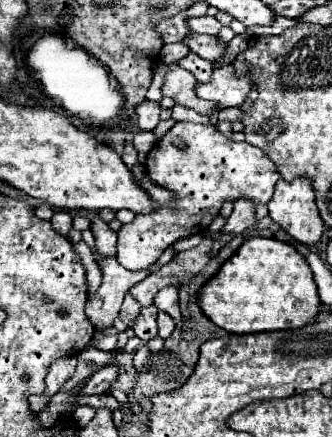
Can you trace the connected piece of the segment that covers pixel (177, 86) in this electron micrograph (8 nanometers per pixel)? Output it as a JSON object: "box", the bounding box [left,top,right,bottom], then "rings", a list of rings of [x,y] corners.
{"box":[162,63,214,115],"rings":[[[172,63],[172,65],[168,65],[168,71],[164,75],[162,93],[166,97],[174,99],[176,103],[180,103],[184,107],[190,107],[190,109],[194,109],[202,115],[212,115],[214,107],[210,107],[210,103],[206,103],[206,101],[202,101],[194,95],[194,85],[196,85],[194,75],[190,75],[190,71]]]}

